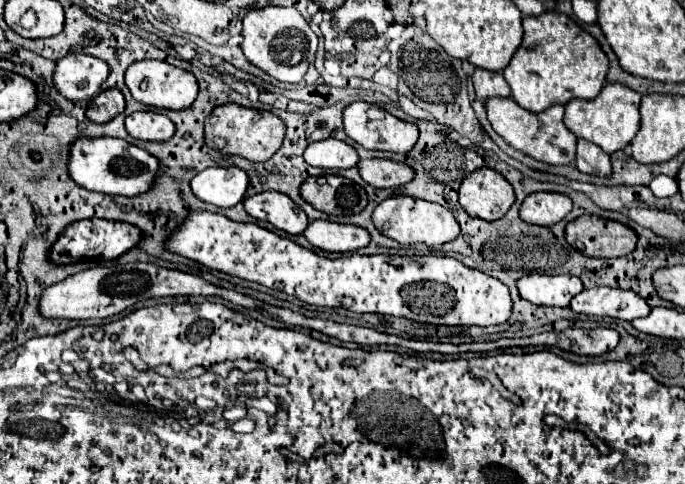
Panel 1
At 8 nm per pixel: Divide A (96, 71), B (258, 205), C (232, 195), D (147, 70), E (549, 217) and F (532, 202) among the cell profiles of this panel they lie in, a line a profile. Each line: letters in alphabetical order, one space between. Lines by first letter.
A
B
C
D
E F

